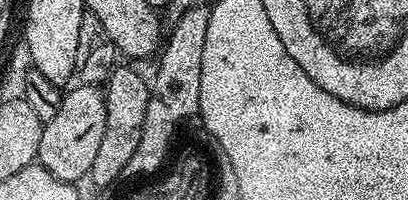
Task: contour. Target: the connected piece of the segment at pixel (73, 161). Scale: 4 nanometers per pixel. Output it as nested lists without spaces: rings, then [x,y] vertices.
[[[77,84],[74,87],[74,90],[66,89],[60,95],[57,110],[51,116],[51,120],[45,123],[43,136],[39,140],[37,162],[43,168],[47,168],[47,172],[51,172],[51,176],[64,182],[77,184],[80,183],[81,177],[84,179],[88,175],[91,164],[95,164],[95,156],[99,153],[99,143],[103,141],[103,128],[107,128],[107,104],[101,86]]]

